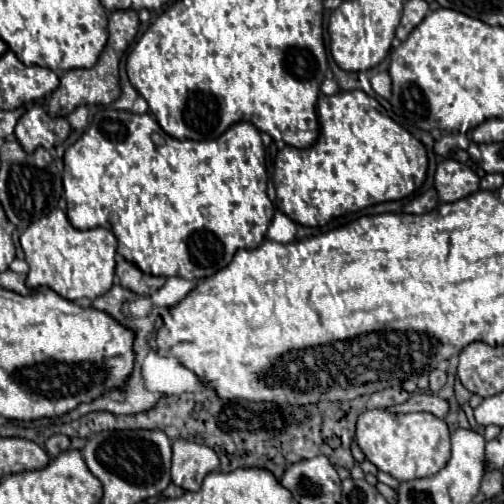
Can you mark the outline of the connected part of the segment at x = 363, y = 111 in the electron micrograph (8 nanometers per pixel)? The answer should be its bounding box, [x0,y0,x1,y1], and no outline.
[275,91,427,227]

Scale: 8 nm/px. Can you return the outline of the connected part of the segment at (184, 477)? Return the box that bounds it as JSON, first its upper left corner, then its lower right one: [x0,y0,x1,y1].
[173,439,219,491]

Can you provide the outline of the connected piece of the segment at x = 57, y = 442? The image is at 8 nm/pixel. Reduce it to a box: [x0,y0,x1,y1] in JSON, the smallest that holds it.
[45,435,71,459]

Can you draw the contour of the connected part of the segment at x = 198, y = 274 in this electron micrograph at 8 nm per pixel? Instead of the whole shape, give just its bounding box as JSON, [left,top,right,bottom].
[63,109,275,279]

